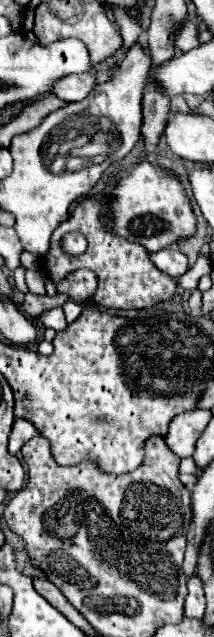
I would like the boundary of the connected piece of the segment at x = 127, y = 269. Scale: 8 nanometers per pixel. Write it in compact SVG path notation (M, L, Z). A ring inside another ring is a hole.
M98 194L96 198L84 198L74 212L70 214L70 218L66 222L62 222L50 240L50 250L46 256L42 256L40 266L42 270L48 274L48 278L58 284L62 278L66 278L68 274L72 274L78 268L88 268L98 276L98 288L94 292L94 296L90 298L92 304L96 304L98 308L106 308L106 310L144 310L144 308L152 308L158 302L166 302L172 300L174 290L176 290L176 280L170 278L168 274L160 272L152 262L148 252L142 246L136 246L124 238L114 238L114 234L110 234L102 224L98 214L102 212L104 206L104 196L106 194ZM66 232L80 232L86 236L88 240L88 250L84 256L80 258L68 258L60 248L58 242Z

